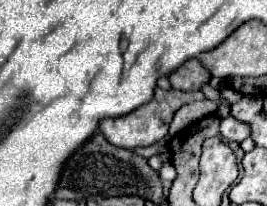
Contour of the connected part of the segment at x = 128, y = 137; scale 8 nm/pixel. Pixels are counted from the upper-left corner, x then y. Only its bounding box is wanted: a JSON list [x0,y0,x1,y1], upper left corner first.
[100,88,204,148]

